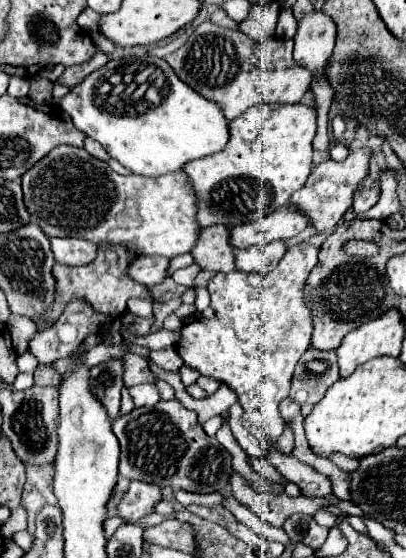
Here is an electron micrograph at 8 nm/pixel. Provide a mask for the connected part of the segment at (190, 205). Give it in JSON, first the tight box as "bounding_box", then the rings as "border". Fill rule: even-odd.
{"bounding_box":[21,145,201,259],"border":[[[63,145],[55,147],[55,151],[35,163],[35,167],[31,167],[27,175],[23,175],[21,185],[25,193],[23,199],[31,209],[33,223],[37,223],[49,237],[81,237],[93,241],[95,245],[125,243],[139,255],[163,255],[173,259],[175,255],[191,251],[191,247],[195,245],[195,235],[199,235],[201,231],[201,225],[195,219],[195,213],[199,213],[199,199],[183,169],[167,173],[163,177],[143,177],[135,173],[117,175],[107,163],[91,157],[85,149]]]}

